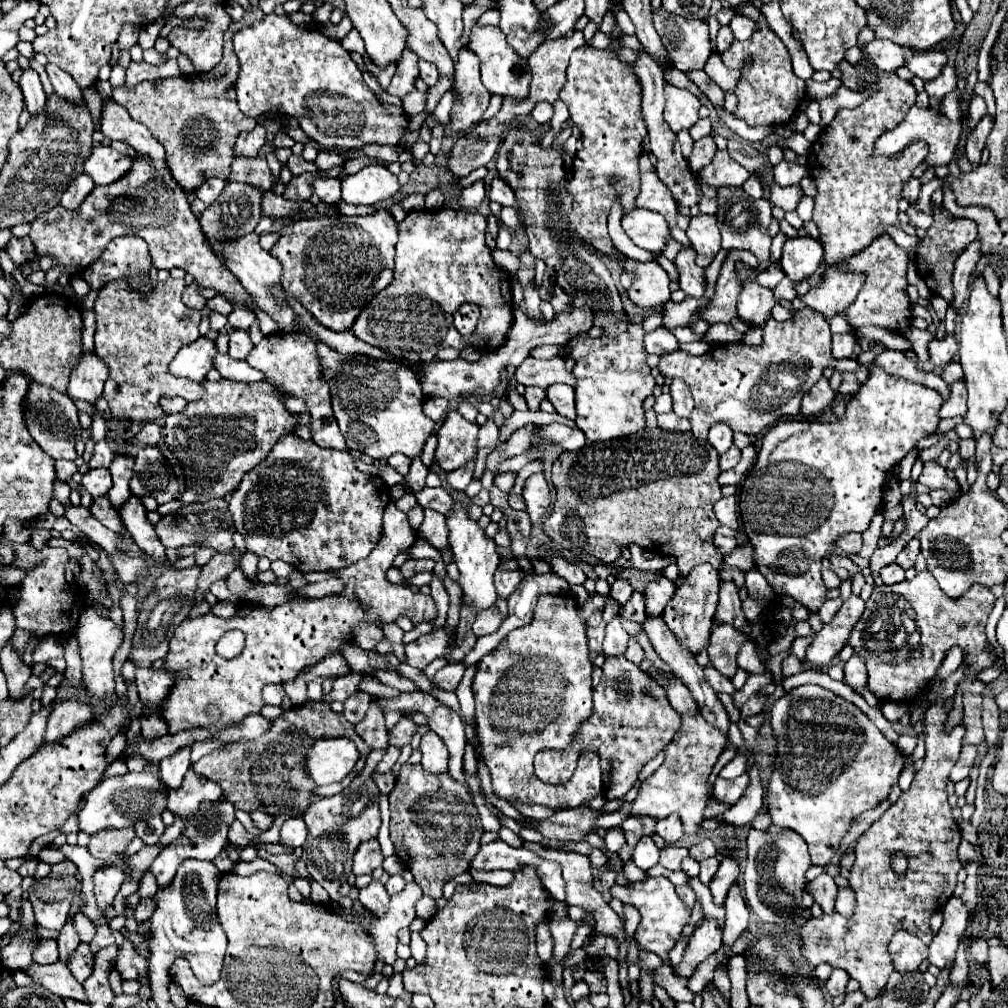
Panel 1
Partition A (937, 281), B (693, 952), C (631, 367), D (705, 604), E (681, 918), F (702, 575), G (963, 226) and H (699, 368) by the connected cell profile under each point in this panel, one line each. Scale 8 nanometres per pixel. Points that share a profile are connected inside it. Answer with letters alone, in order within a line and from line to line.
A G
B
C
D F
E
H

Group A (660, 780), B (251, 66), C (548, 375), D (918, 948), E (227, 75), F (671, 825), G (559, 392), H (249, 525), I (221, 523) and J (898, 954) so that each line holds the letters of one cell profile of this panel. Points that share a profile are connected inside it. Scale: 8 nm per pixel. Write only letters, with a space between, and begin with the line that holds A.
A
B
C
D J
E
F
G
H
I

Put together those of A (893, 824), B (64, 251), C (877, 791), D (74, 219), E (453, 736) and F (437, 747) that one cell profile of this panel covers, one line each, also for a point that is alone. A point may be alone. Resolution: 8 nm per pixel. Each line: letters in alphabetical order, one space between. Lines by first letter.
A
B D
C
E
F

